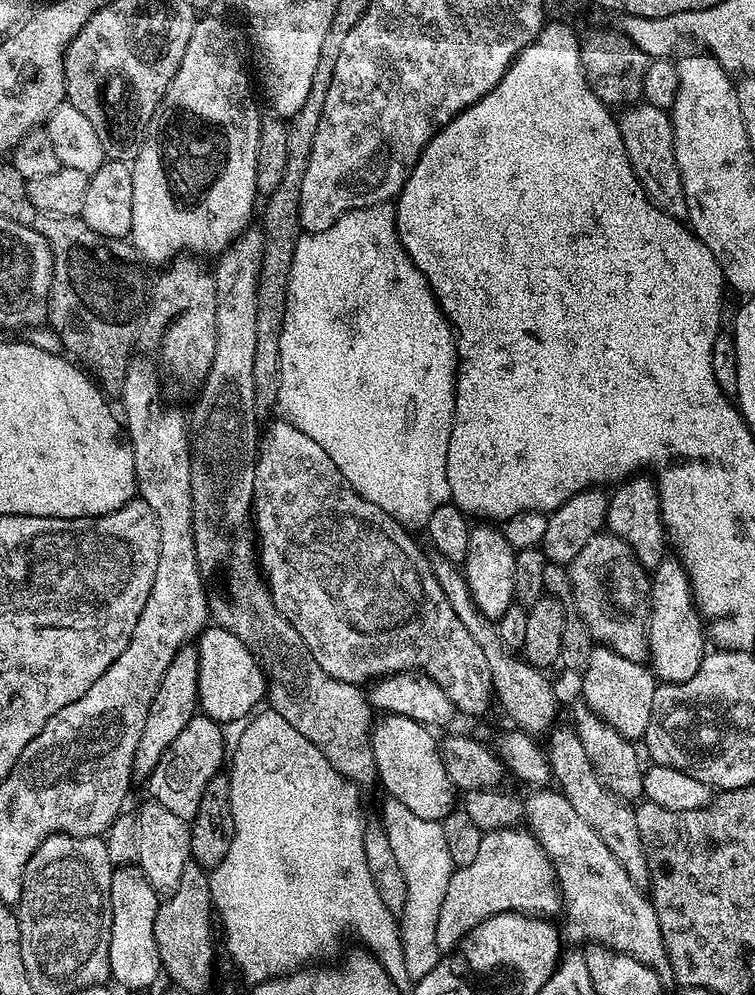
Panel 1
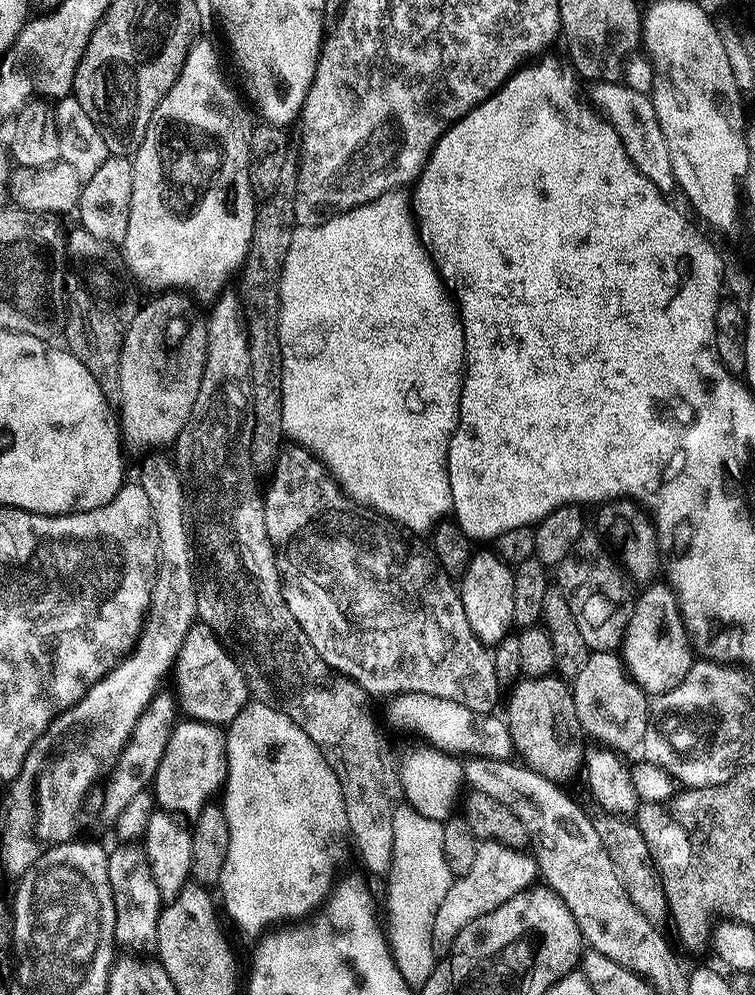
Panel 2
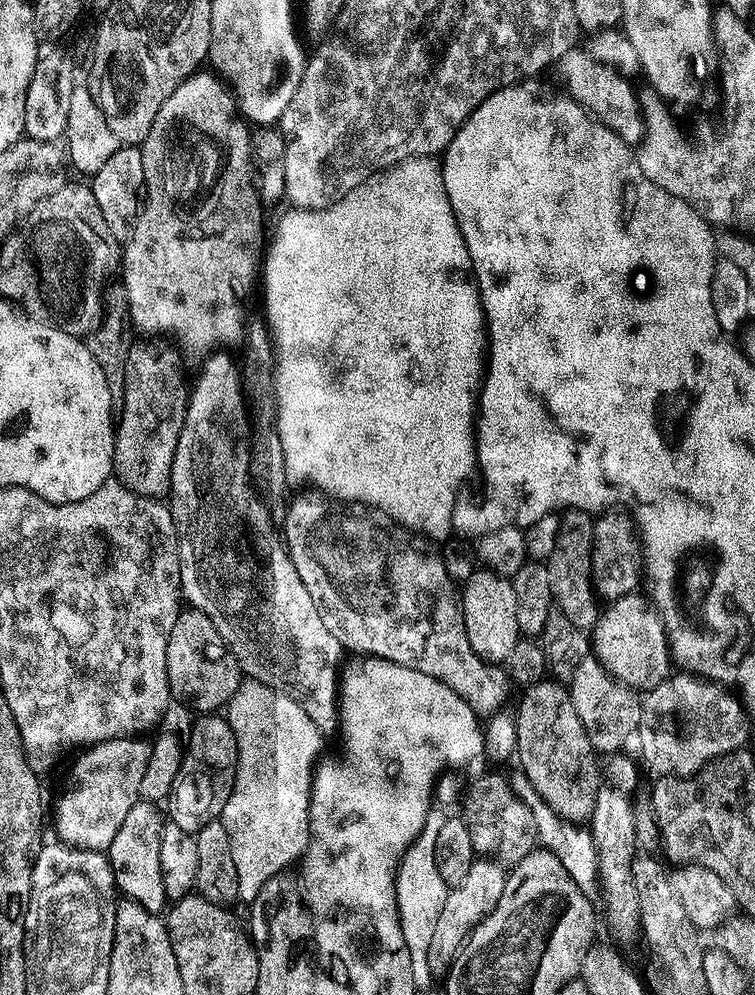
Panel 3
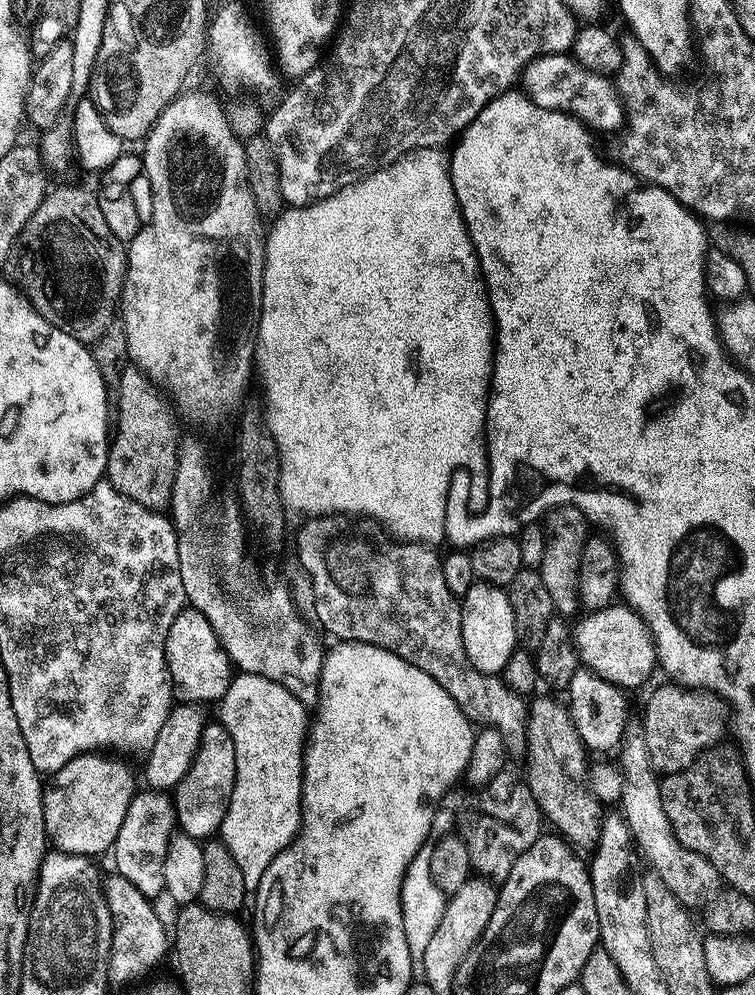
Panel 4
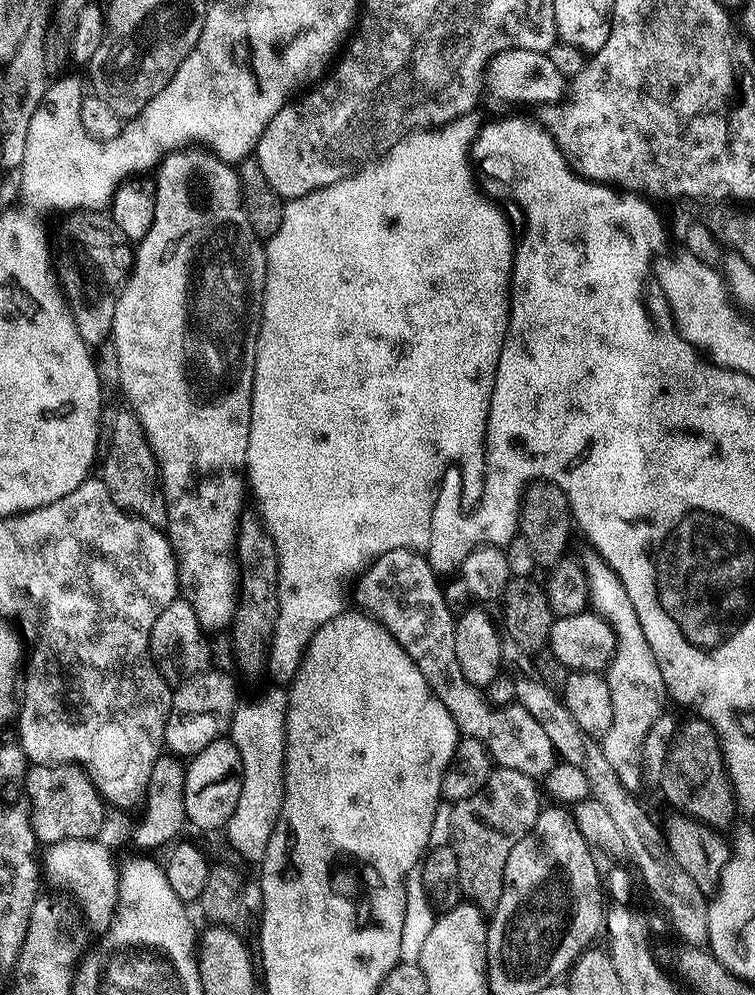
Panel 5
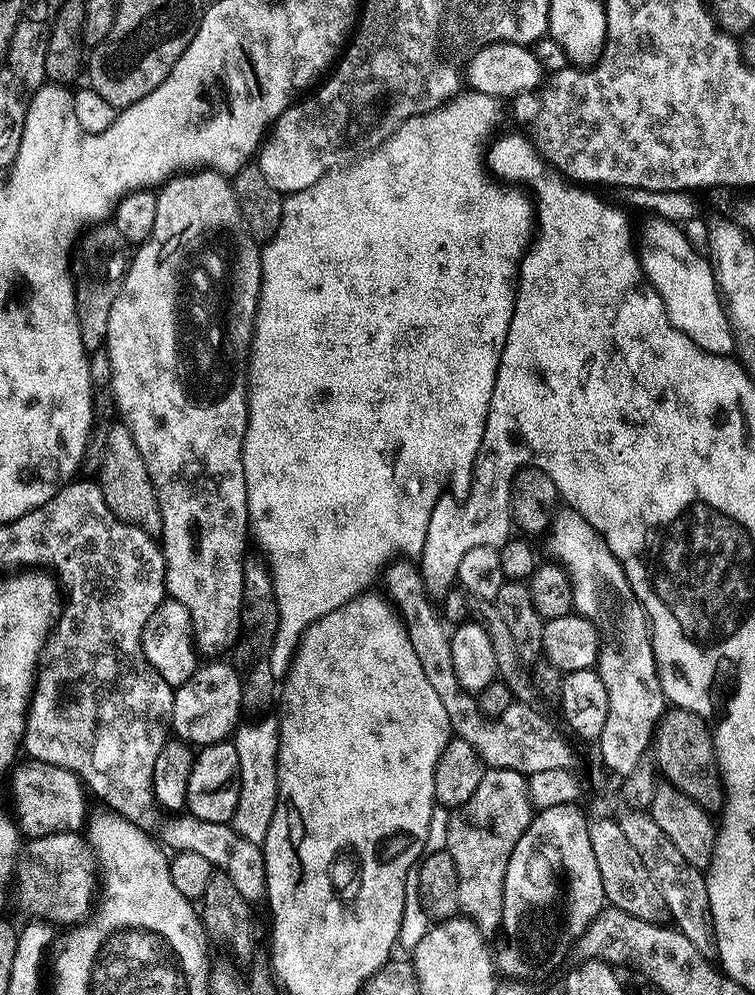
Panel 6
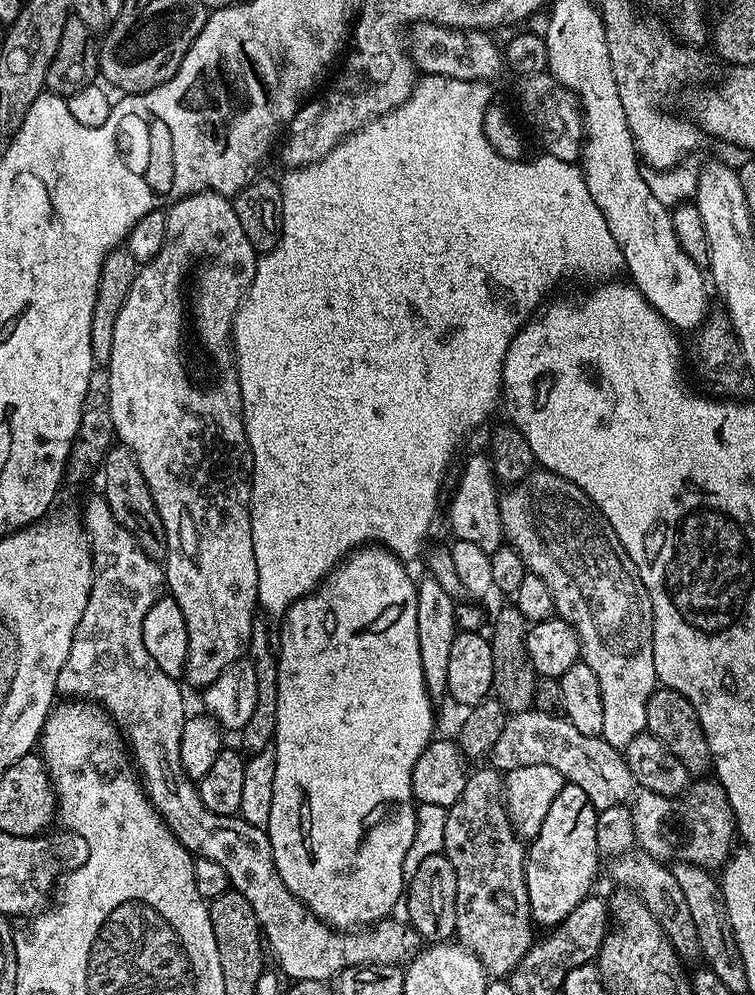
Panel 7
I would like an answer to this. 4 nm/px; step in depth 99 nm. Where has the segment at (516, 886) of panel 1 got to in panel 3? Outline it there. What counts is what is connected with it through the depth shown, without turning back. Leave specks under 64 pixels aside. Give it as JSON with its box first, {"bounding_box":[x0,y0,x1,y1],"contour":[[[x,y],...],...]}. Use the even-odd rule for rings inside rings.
{"bounding_box":[429,858,508,977],"contour":[[[477,858],[472,861],[466,878],[458,882],[456,888],[448,889],[448,897],[442,905],[442,910],[435,923],[434,934],[431,935],[429,950],[429,966],[433,977],[447,977],[448,969],[456,961],[460,948],[488,915],[498,906],[498,898],[502,898],[502,890],[508,881],[505,865],[497,864],[495,860]]]}

